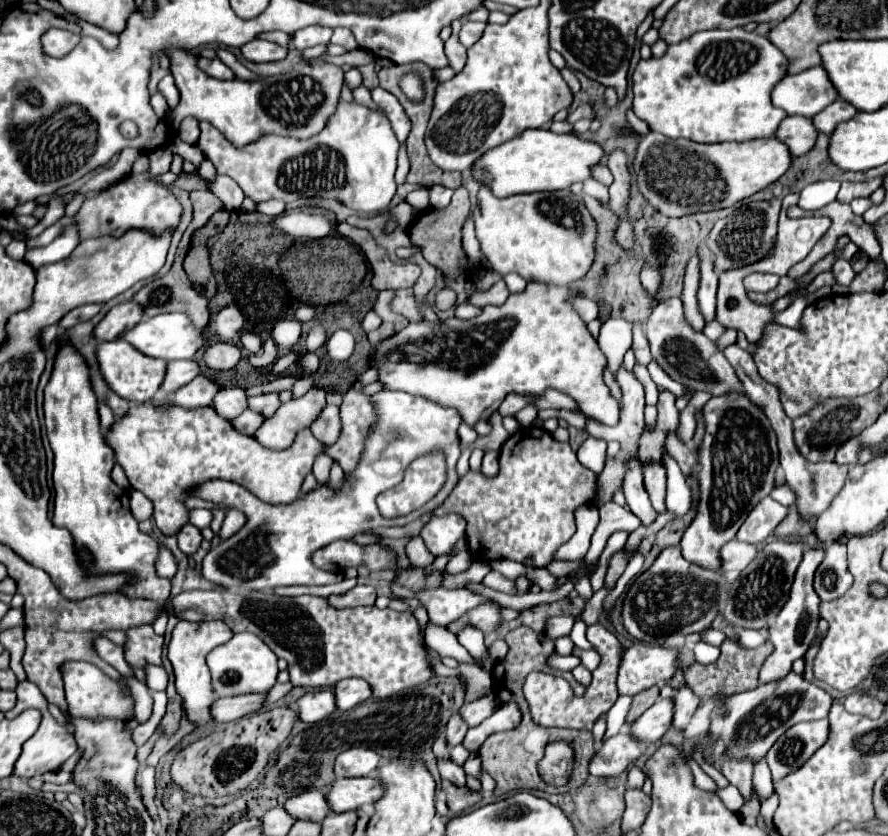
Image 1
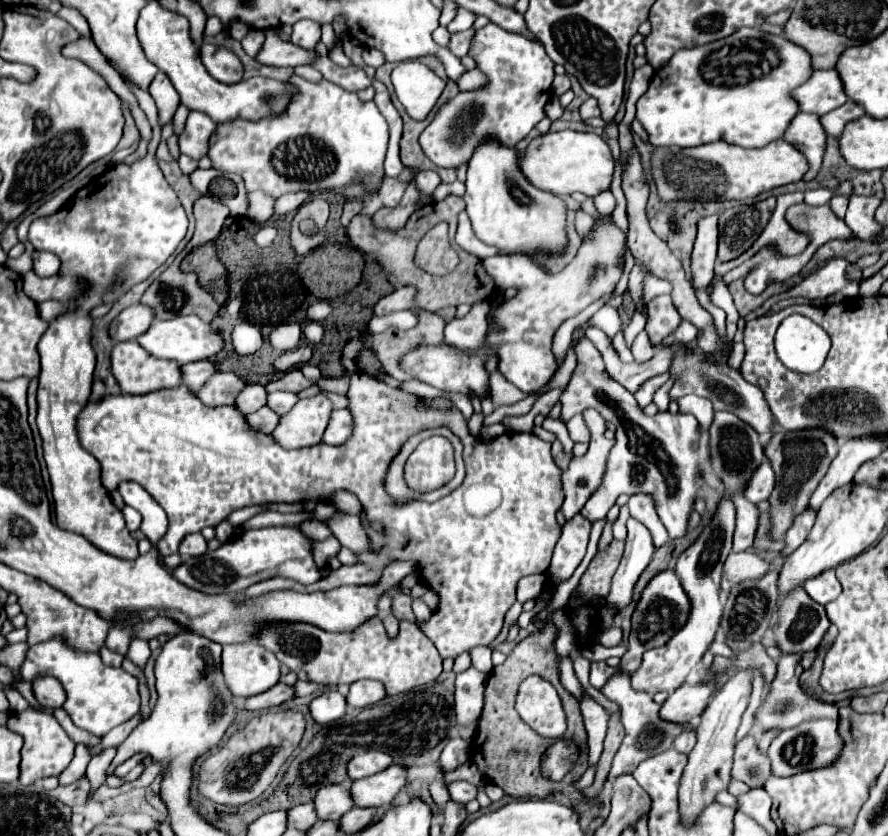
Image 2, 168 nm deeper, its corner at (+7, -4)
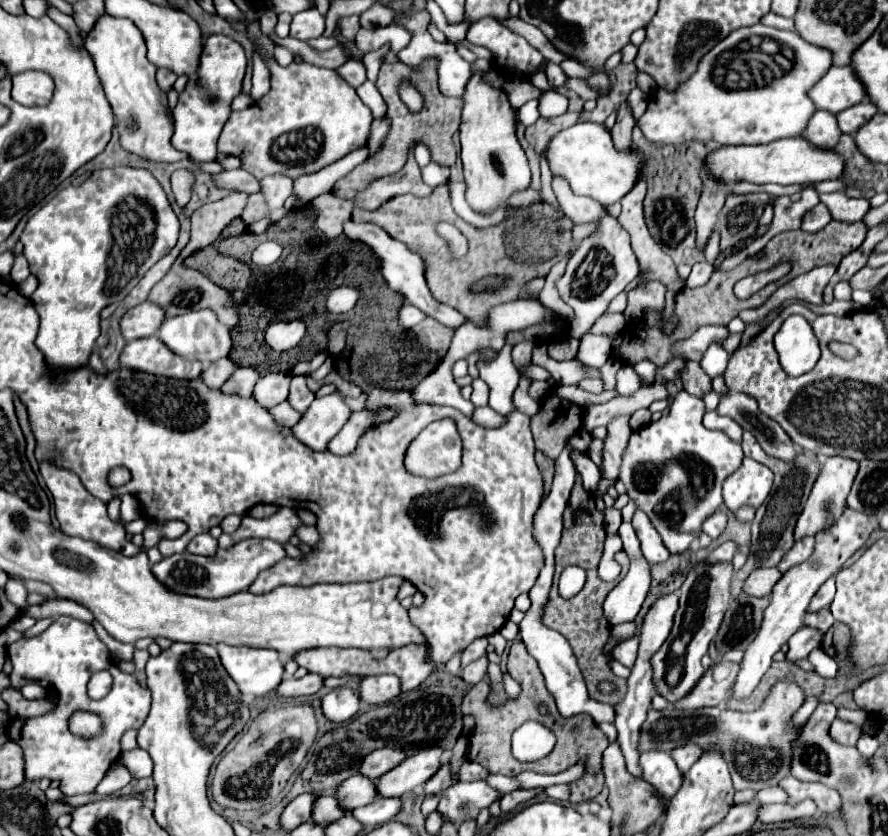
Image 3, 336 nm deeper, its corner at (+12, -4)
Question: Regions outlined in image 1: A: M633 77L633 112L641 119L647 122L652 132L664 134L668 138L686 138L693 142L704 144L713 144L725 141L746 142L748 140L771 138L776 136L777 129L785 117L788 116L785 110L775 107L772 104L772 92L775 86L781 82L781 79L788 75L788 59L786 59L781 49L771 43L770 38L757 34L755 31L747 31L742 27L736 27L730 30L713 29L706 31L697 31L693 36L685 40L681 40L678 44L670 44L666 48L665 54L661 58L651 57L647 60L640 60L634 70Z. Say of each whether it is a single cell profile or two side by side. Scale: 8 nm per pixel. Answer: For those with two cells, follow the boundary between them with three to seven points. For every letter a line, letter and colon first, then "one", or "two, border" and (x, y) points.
A: one

